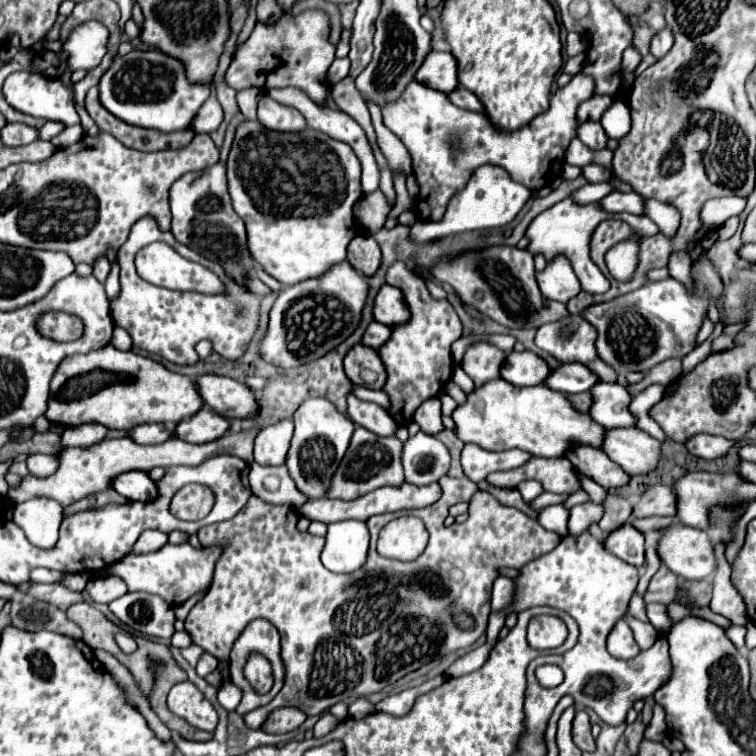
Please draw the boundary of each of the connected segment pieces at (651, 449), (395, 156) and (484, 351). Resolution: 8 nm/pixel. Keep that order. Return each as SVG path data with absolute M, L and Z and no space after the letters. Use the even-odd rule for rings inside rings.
M636 427L606 429L602 449L628 475L646 475L660 461L660 443Z
M366 101L366 105L368 105L368 111L372 115L372 125L376 131L378 147L380 147L390 171L392 173L404 173L408 177L412 173L412 161L410 161L410 153L408 153L406 145L402 145L402 141L384 127L380 107L372 105L372 101Z
M476 341L466 349L460 365L476 385L482 385L490 379L500 377L504 357L506 357L504 351L500 351L496 345L488 341Z

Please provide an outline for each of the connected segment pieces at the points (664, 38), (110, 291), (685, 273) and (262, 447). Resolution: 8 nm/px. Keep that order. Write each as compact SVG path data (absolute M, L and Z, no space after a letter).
M668 27L666 29L660 29L658 35L654 35L652 41L650 41L650 53L656 59L660 59L660 57L664 57L672 49L672 45L674 45L674 37L672 37L670 29Z
M112 261L112 269L110 269L108 277L106 277L104 287L106 287L106 295L110 299L114 299L118 295L118 291L120 291L120 283L118 283L118 263L116 261Z
M676 251L670 255L670 261L668 261L668 273L672 279L680 281L686 289L694 289L694 277L690 275L690 269L692 269L692 261L690 261L690 255L686 251Z
M282 419L264 427L254 445L254 461L260 465L284 465L292 439L292 421Z

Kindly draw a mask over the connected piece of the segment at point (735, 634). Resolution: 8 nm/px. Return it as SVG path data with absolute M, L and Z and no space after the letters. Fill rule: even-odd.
M730 625L730 627L726 627L726 637L730 637L730 641L732 641L738 649L744 647L744 629L742 629L740 625Z

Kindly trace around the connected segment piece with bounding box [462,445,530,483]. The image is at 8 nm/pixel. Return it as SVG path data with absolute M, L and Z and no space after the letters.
M464 445L462 449L462 469L468 479L474 483L486 479L494 471L516 469L530 459L530 453L524 451L484 451L476 445Z

